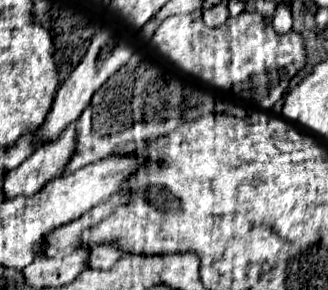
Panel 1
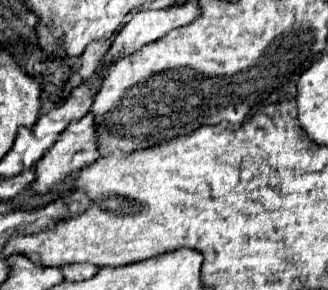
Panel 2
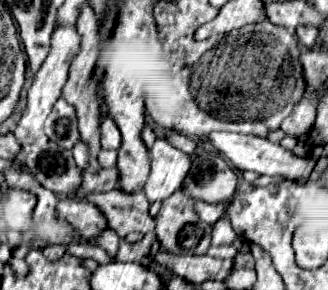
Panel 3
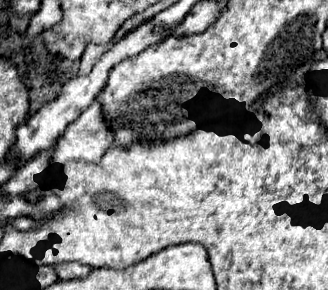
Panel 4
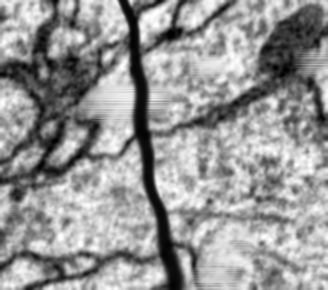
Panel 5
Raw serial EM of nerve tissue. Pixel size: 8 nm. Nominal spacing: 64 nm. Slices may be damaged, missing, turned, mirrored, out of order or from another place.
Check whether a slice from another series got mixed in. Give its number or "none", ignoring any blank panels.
3

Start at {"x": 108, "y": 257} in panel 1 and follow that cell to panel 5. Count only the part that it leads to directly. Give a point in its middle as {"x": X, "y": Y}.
{"x": 80, "y": 265}

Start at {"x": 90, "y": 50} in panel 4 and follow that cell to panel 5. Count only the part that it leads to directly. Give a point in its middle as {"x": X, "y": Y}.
{"x": 108, "y": 54}

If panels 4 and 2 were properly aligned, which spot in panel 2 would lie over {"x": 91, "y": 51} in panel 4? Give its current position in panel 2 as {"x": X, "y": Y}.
{"x": 93, "y": 53}

